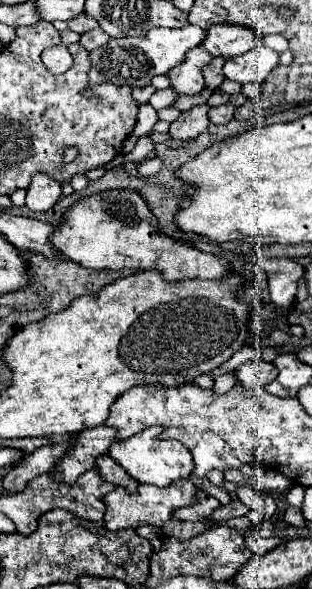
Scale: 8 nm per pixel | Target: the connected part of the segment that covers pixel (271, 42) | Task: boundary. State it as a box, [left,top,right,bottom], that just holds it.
[261,34,287,54]

